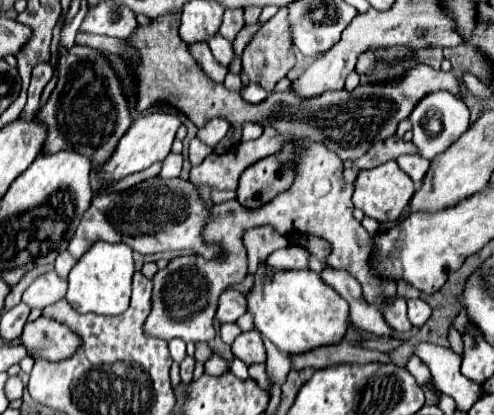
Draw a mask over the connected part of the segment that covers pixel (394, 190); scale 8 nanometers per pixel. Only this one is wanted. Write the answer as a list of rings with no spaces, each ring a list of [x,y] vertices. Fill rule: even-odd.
[[[385,162],[371,170],[361,170],[355,180],[355,192],[353,192],[353,204],[355,208],[361,208],[367,216],[375,218],[377,222],[395,222],[403,208],[409,204],[411,196],[415,192],[413,180],[397,166],[397,162]]]

